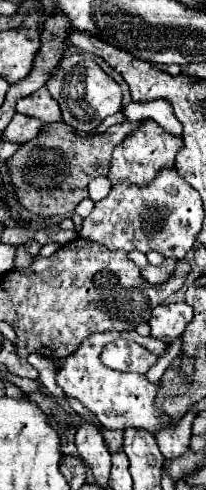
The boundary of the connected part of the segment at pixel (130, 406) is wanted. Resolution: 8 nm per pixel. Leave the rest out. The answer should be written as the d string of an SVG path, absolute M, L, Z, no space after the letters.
M125 331L125 333L93 333L91 337L87 337L79 349L75 353L71 353L69 357L63 359L61 369L57 371L57 385L65 391L65 395L69 399L77 399L83 407L87 407L91 413L97 415L99 423L105 429L145 429L149 433L157 433L163 429L169 429L175 425L175 419L169 417L167 413L161 413L161 409L157 407L155 399L157 399L157 385L159 383L151 383L145 375L137 375L137 373L117 373L113 369L107 369L101 361L99 361L99 353L103 351L105 343L115 341L115 339L131 339L141 343L145 349L149 349L155 355L165 355L167 351L167 343L163 343L161 339L155 337L141 337L137 331Z

